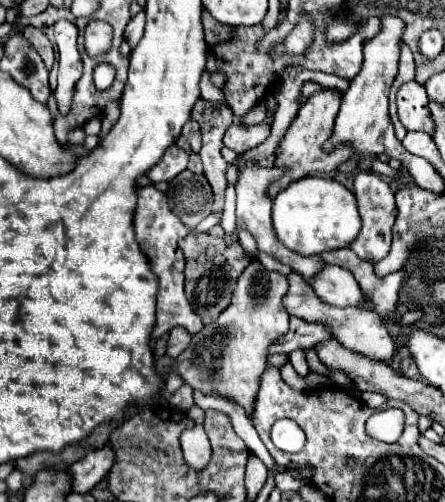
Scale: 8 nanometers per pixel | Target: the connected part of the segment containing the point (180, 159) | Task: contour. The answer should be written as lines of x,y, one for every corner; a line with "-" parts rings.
169,147
165,157
153,169
149,169
147,177
153,183
157,183
157,181
171,181
175,175
179,175
187,167
187,159
189,159
189,155
183,149

